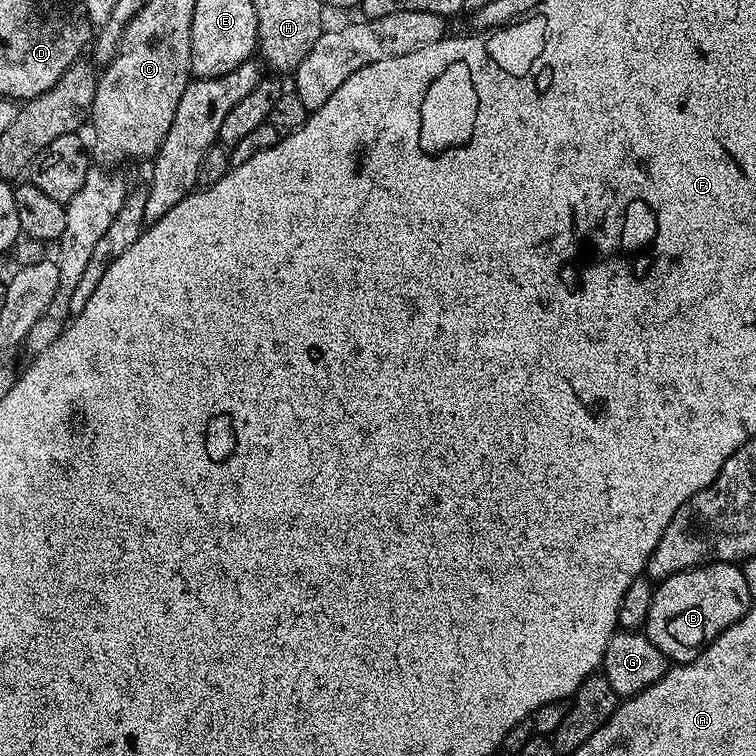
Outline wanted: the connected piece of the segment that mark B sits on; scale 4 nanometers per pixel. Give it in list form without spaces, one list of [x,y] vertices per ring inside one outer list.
[[[713,562],[699,568],[688,568],[668,576],[655,585],[656,593],[650,602],[646,635],[669,661],[688,664],[718,634],[738,622],[752,607],[754,598],[746,586],[743,567],[736,562]]]

